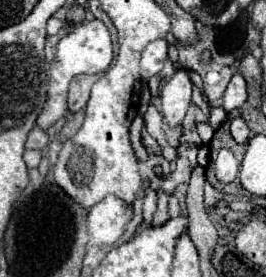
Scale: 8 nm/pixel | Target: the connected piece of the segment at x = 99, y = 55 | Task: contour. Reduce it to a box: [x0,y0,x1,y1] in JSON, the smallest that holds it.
[37,19,113,131]

